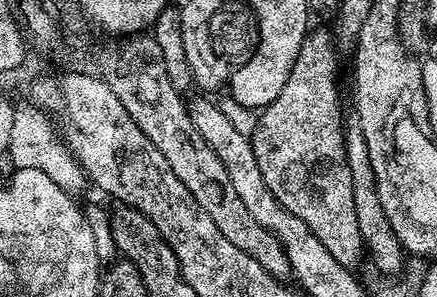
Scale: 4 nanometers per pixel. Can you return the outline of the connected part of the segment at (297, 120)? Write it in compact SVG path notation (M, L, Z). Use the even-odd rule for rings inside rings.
M312 31L304 38L302 51L298 51L298 59L294 59L294 71L290 71L290 79L286 87L282 87L278 99L259 110L250 140L262 179L266 179L266 187L274 191L274 199L278 199L290 215L302 219L302 223L306 223L306 227L322 239L322 247L334 255L336 262L356 271L359 270L360 260L365 260L366 250L362 231L358 231L358 215L354 212L354 187L344 146L345 120L345 114L340 114L340 85L336 82L332 45L326 34Z

